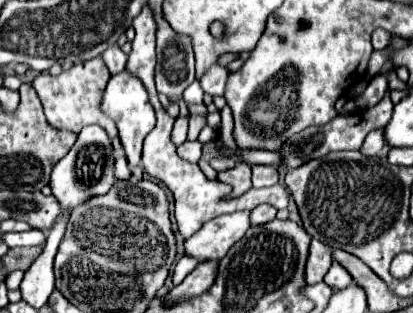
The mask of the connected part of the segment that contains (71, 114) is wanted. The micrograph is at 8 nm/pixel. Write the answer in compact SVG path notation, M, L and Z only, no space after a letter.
M96 56L96 58L88 60L88 62L72 66L70 70L62 72L60 76L50 76L48 72L42 72L40 76L34 78L32 84L34 84L36 92L38 92L38 98L40 98L42 106L44 106L44 116L54 128L80 132L88 124L98 124L108 132L110 138L114 138L114 136L118 136L116 124L114 124L112 118L108 118L100 110L100 100L102 100L104 88L106 88L110 77L111 74L106 64L102 62L100 56Z

